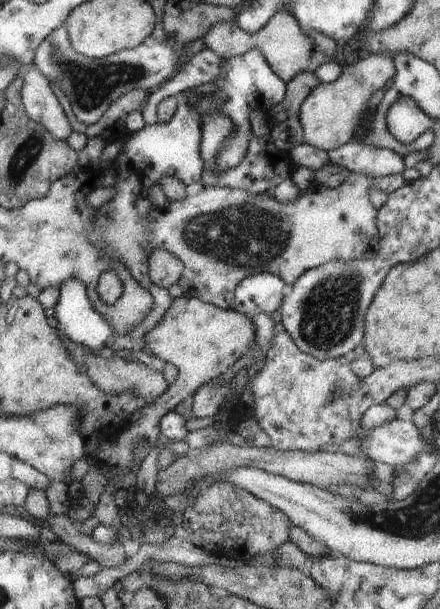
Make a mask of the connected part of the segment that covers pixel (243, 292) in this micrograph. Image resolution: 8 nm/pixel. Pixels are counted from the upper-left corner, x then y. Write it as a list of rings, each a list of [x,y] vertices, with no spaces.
[[[273,273],[249,275],[236,285],[232,308],[246,316],[255,311],[272,314],[280,307],[287,289],[284,281]]]

